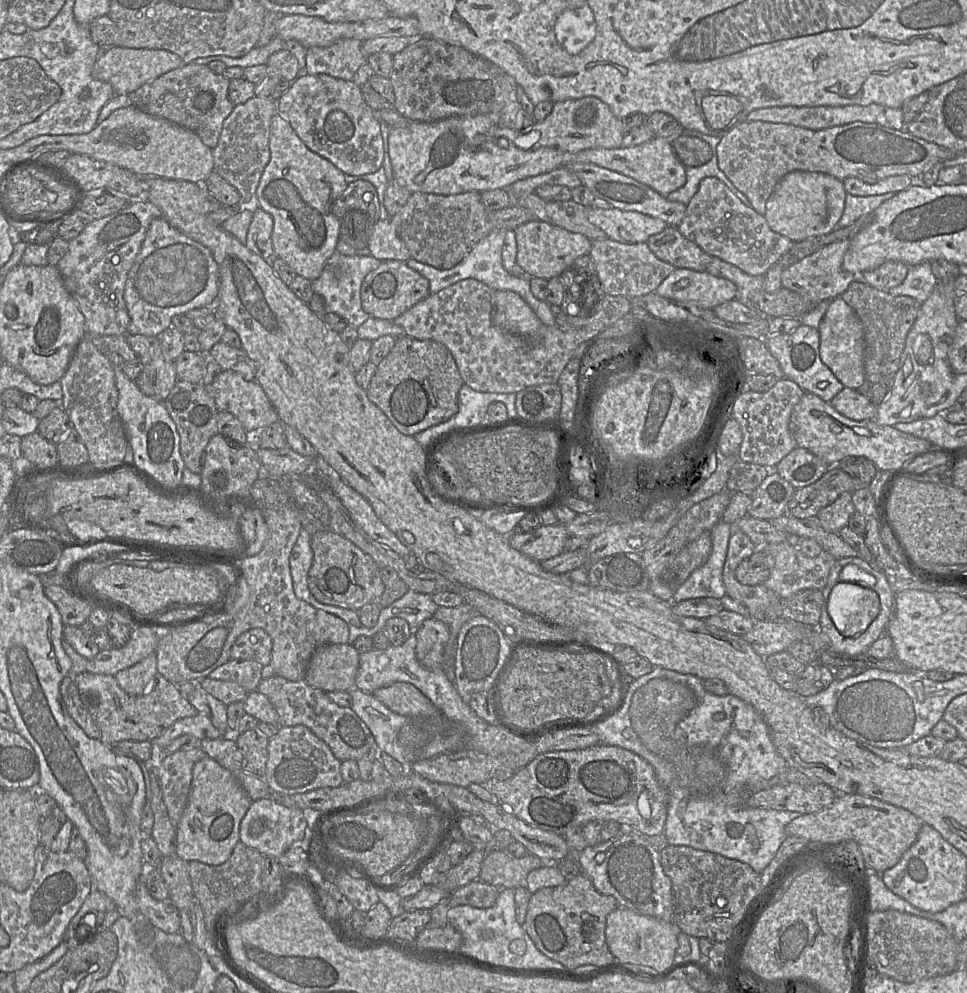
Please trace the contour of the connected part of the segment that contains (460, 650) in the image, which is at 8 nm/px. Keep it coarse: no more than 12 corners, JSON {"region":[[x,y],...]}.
{"region":[[478,614],[457,639],[454,685],[493,691],[513,645]]}

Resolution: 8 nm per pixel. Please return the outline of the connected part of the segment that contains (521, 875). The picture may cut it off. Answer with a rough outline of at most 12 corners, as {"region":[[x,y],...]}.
{"region":[[530,853],[486,854],[477,880],[527,888],[527,875],[550,863]]}

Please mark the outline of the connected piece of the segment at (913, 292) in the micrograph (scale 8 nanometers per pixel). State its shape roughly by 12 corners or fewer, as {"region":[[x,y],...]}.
{"region":[[928,262],[909,266],[888,290],[923,303],[938,279]]}

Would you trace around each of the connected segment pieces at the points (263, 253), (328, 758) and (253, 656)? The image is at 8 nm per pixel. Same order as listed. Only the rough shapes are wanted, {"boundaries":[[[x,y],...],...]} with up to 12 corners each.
{"boundaries":[[[257,207],[245,246],[268,262],[275,257],[272,216]],[[304,725],[268,742],[264,780],[297,794],[344,783],[339,760]],[[262,628],[237,637],[229,657],[271,662],[272,638]]]}

